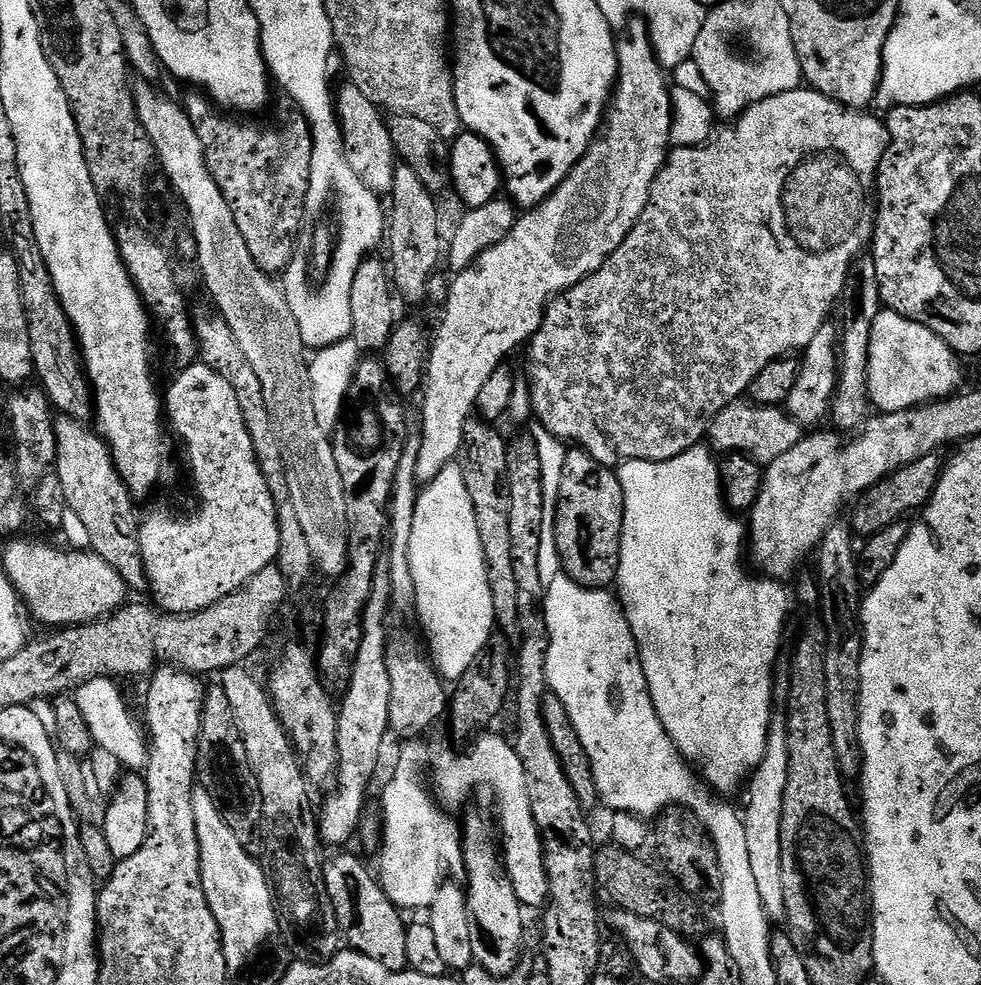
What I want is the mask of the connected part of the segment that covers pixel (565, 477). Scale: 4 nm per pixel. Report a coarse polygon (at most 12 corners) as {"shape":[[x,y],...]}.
{"shape":[[573,447],[562,466],[563,575],[608,590],[624,495],[609,465]]}

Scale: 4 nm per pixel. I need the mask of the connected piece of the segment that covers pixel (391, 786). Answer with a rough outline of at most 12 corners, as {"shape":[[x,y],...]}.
{"shape":[[408,746],[384,788],[380,887],[431,909],[462,852]]}

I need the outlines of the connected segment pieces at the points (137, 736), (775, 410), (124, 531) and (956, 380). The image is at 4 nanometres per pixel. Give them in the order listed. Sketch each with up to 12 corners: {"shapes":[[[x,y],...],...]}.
{"shapes":[[[115,679],[74,692],[97,749],[147,769],[149,741]],[[741,398],[710,422],[713,453],[767,466],[794,450],[802,425],[783,407]],[[57,415],[54,474],[91,551],[149,591],[134,497],[108,441]],[[881,310],[868,398],[901,412],[959,393],[961,357],[934,330]]]}

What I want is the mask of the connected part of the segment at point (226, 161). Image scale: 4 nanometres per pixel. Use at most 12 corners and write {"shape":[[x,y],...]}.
{"shape":[[182,103],[254,262],[277,274],[308,208],[312,132]]}

